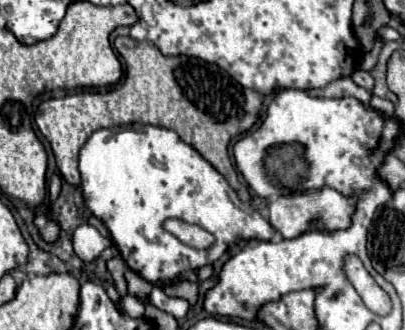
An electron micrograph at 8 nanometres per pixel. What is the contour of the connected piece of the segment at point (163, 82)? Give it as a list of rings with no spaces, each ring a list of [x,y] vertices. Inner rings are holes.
[[[117,36],[113,44],[127,64],[127,76],[117,88],[105,94],[77,92],[63,98],[49,98],[37,106],[35,124],[49,140],[63,178],[79,186],[79,150],[95,130],[141,122],[175,130],[183,142],[191,144],[221,176],[225,176],[231,188],[241,194],[243,202],[249,202],[247,188],[239,182],[237,170],[229,160],[227,144],[233,136],[255,124],[263,96],[243,88],[225,70],[199,58],[163,56],[149,42],[139,42],[129,36]]]

